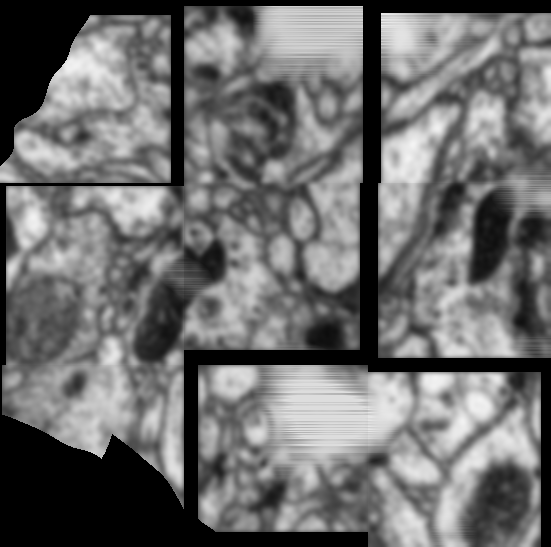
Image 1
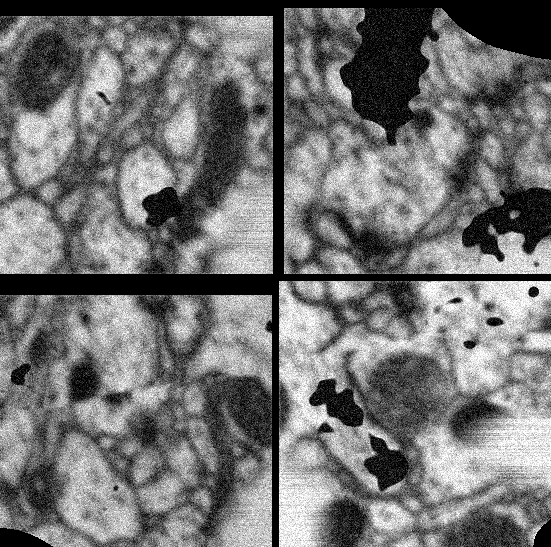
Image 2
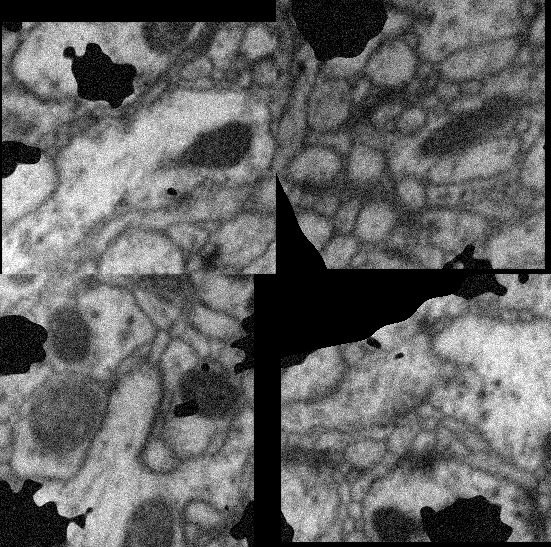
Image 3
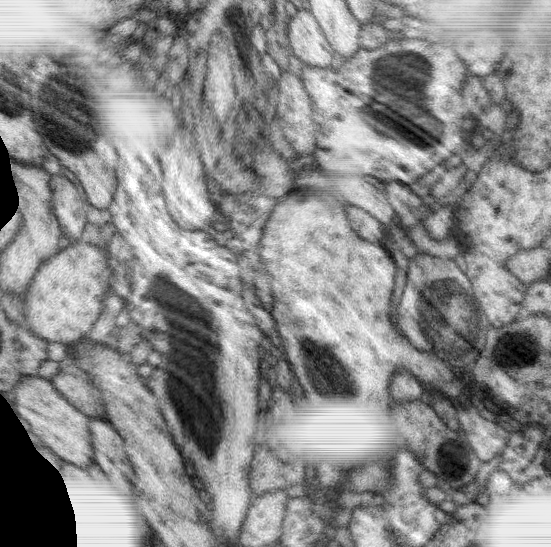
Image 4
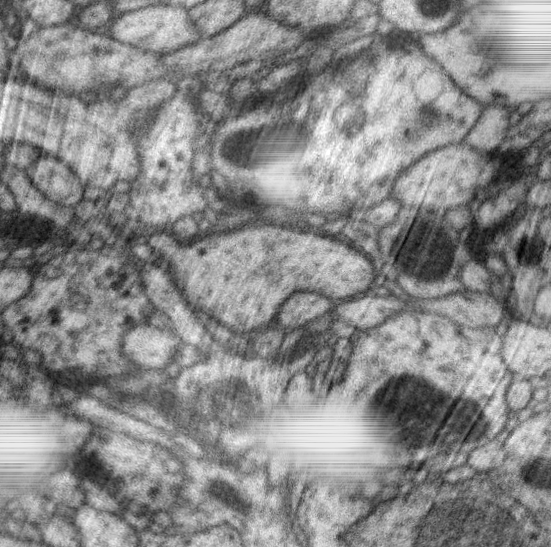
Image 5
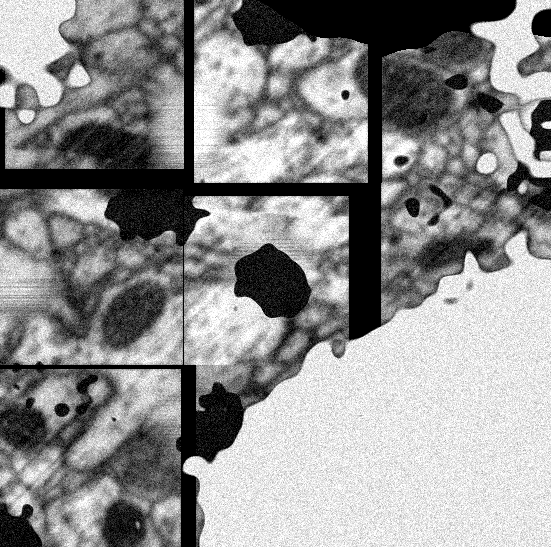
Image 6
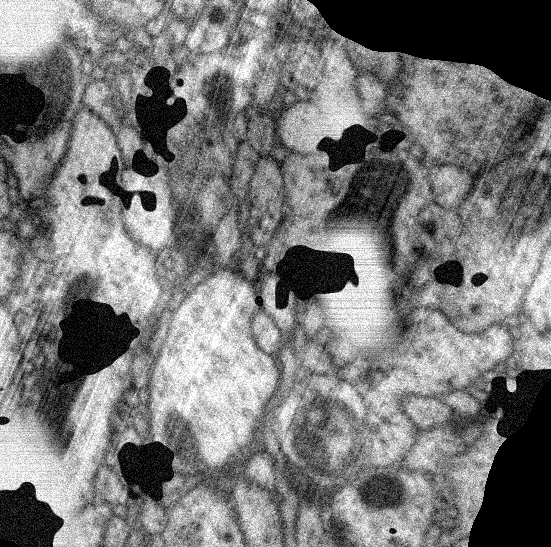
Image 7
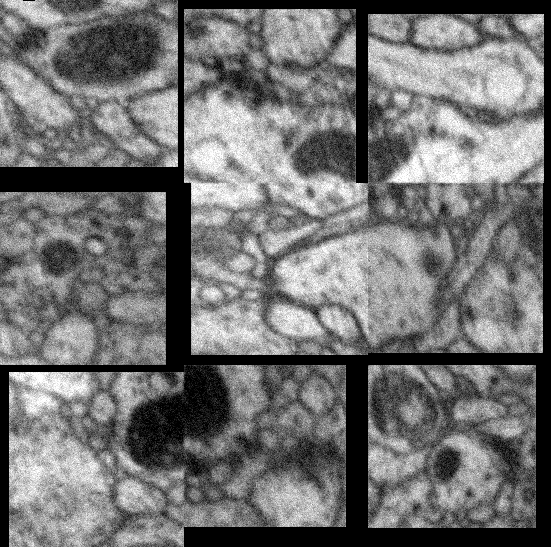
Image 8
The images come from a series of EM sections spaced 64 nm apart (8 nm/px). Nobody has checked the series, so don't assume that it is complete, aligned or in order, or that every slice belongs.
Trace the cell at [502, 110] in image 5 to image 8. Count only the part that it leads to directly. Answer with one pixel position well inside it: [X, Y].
[110, 118]

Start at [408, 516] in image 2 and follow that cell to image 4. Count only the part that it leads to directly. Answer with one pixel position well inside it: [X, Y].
[488, 439]

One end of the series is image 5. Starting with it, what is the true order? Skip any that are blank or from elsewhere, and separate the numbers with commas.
5, 1, 8, 7, 4, 6, 3, 2

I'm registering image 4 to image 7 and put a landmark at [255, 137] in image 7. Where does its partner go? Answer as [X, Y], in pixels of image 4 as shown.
[271, 48]

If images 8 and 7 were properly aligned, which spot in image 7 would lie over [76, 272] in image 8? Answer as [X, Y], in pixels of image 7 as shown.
[234, 111]

